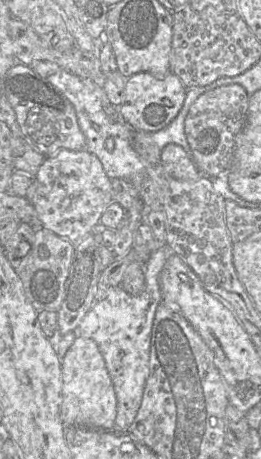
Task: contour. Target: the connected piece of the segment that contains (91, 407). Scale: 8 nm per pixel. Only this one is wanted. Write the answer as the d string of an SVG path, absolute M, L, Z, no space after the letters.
M77 337L62 359L61 418L65 426L112 430L117 415L117 398L104 357L95 341Z

